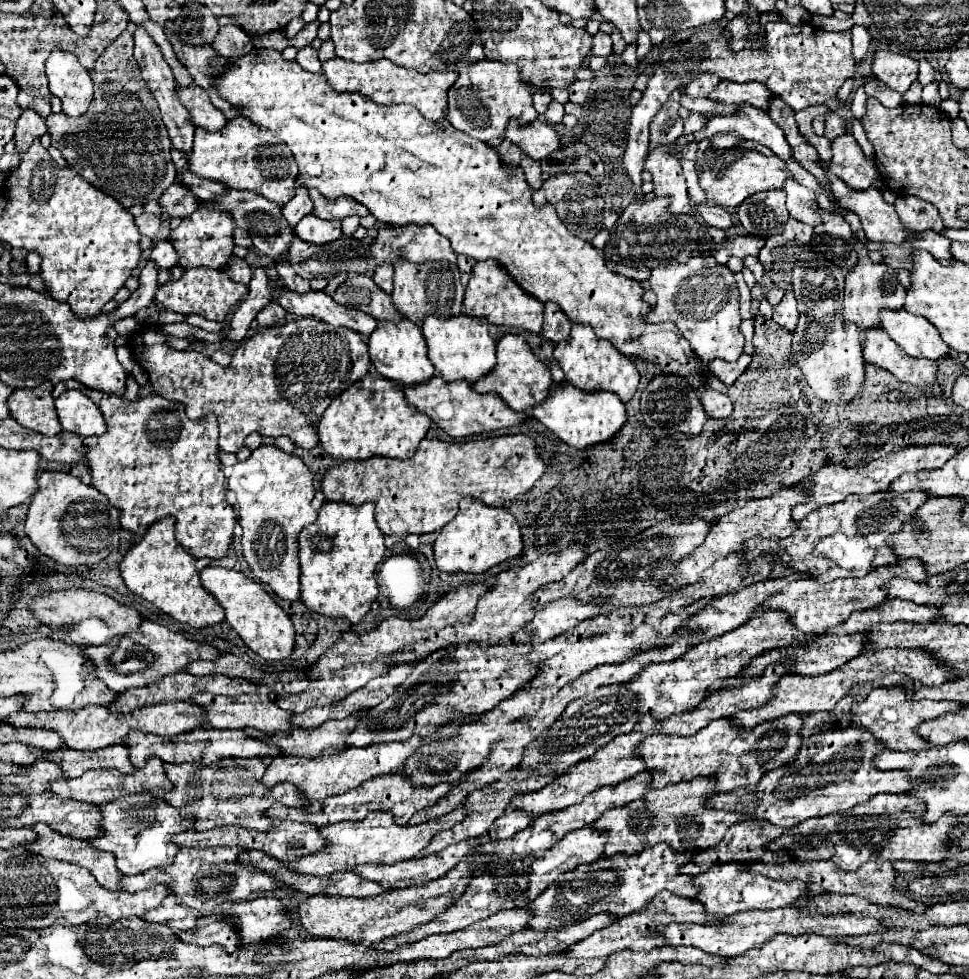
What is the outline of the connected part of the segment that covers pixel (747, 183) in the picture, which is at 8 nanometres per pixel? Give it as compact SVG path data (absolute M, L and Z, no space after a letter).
M715 151L715 159L721 167L721 175L715 177L707 165L707 159L705 159L705 165L703 169L699 171L699 183L701 187L707 191L707 199L709 201L717 201L721 207L737 207L741 205L749 195L753 193L759 193L759 191L773 191L773 189L781 189L785 185L785 181L791 175L791 171L787 169L787 163L777 159L775 155L773 157L765 157L757 151L745 151L743 157L731 165L725 165L719 157L719 151Z

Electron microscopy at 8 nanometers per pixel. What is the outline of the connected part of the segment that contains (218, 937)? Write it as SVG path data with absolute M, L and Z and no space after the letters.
M229 919L213 921L203 927L193 927L189 931L175 931L177 939L183 943L195 943L199 947L209 947L213 943L225 947L225 951L235 951L239 947L239 935Z

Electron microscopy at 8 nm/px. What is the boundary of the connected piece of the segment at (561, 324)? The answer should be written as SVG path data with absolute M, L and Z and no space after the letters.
M545 303L545 323L541 337L557 345L569 337L569 331L571 331L571 321L567 319L567 315L563 315L555 303Z

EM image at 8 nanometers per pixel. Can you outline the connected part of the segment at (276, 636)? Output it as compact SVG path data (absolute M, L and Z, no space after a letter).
M205 567L201 571L201 585L225 609L225 621L237 631L245 645L267 661L283 661L293 653L295 629L289 615L273 601L273 597L253 579L239 571L223 567Z

